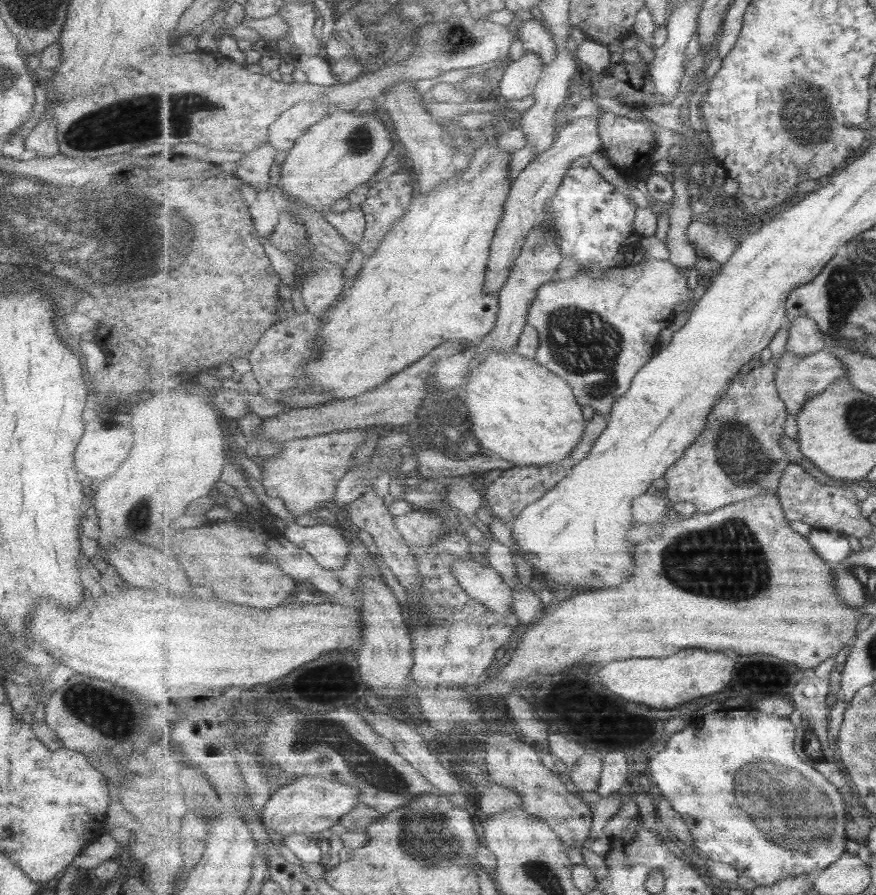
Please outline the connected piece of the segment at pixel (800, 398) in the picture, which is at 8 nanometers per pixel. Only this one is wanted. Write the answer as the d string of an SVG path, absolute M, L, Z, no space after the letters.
M786 349L778 362L776 373L779 394L786 404L788 412L795 415L801 412L809 398L825 392L838 378L848 378L842 358L831 350L822 350L809 356L797 356Z

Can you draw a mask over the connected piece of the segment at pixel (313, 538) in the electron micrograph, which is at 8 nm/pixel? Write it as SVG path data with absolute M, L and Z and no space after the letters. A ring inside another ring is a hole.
M259 491L259 500L270 514L286 522L284 536L291 542L309 551L323 568L330 571L342 569L351 550L341 528L328 524L300 525L296 516L288 511L284 501L269 497L264 491Z

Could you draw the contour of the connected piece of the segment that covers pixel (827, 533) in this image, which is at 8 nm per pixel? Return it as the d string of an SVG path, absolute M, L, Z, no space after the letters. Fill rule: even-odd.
M812 529L809 540L814 544L815 550L828 563L843 562L851 553L849 550L849 538L841 531Z

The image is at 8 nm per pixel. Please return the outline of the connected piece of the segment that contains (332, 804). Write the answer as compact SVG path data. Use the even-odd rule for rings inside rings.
M303 776L301 780L295 780L287 788L270 796L261 811L261 821L278 840L292 834L319 837L320 832L330 830L331 826L338 824L341 816L351 812L360 799L361 791L341 780L333 782L319 776Z

